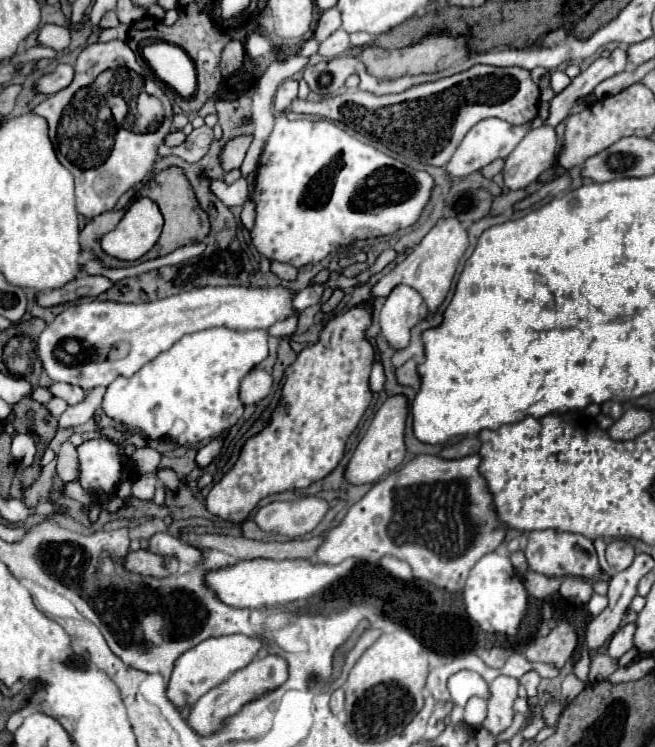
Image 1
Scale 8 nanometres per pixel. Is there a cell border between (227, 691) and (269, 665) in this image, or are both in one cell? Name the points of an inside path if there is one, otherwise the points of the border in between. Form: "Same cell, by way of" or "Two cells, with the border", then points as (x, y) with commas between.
Same cell, by way of (251, 680)

